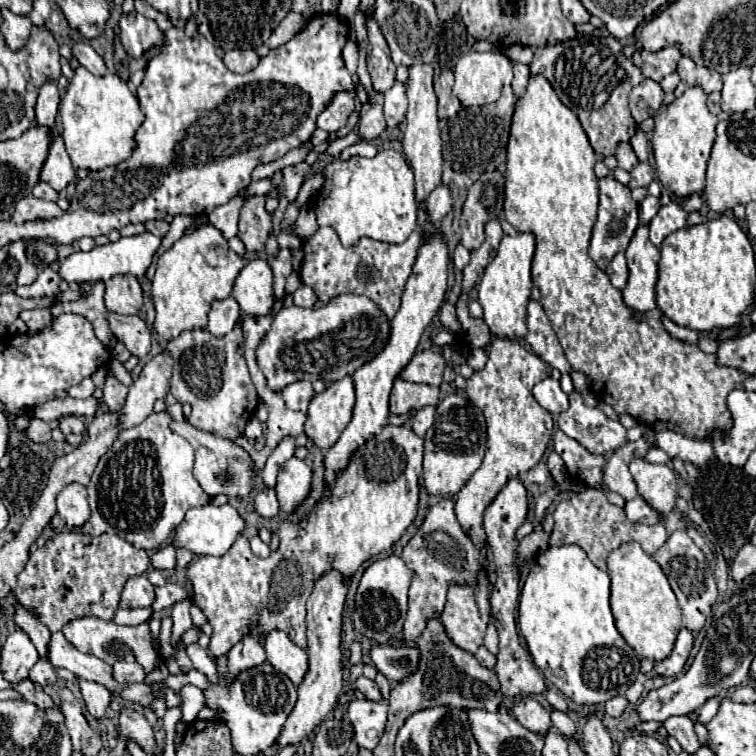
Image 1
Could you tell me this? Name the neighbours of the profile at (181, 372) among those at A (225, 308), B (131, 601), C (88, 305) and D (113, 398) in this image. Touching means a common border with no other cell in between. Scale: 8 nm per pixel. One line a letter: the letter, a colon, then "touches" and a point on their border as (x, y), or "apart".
A: touches (220, 335)
B: apart
C: apart
D: apart

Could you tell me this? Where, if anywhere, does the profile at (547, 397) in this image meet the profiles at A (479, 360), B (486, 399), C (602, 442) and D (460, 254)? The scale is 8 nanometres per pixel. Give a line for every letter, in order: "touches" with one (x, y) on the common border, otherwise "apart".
A: apart
B: touches (538, 401)
C: touches (568, 406)
D: apart

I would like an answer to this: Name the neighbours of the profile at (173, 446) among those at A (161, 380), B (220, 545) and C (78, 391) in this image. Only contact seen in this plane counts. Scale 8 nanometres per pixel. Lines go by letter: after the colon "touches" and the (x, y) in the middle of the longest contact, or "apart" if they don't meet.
A: touches (138, 424)
B: touches (186, 514)
C: apart

